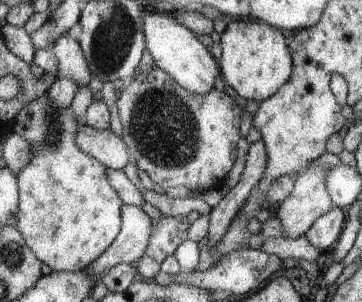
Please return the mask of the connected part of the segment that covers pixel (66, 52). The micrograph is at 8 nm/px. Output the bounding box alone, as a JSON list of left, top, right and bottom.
[50,34,92,88]

